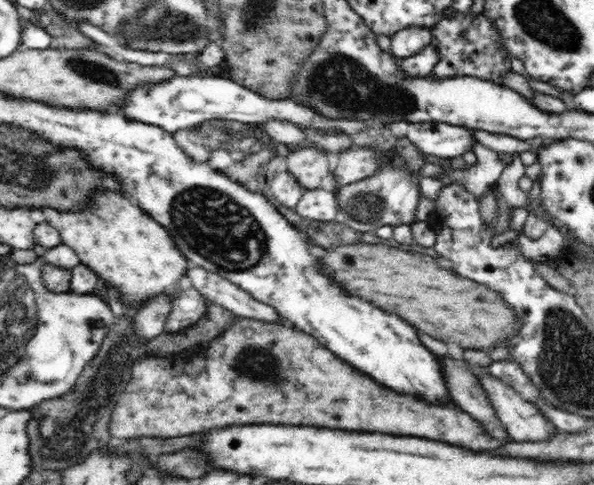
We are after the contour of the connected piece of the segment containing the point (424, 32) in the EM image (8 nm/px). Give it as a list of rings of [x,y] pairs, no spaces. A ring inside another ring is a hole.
[[[413,26],[390,36],[390,53],[397,59],[409,58],[431,44],[431,28]]]

